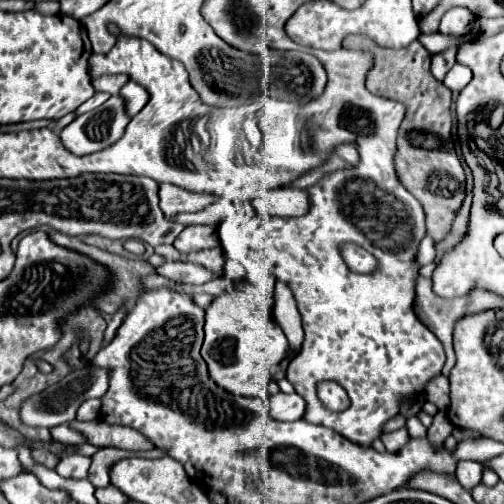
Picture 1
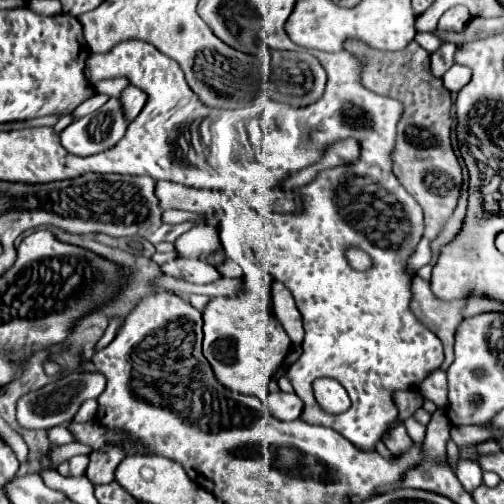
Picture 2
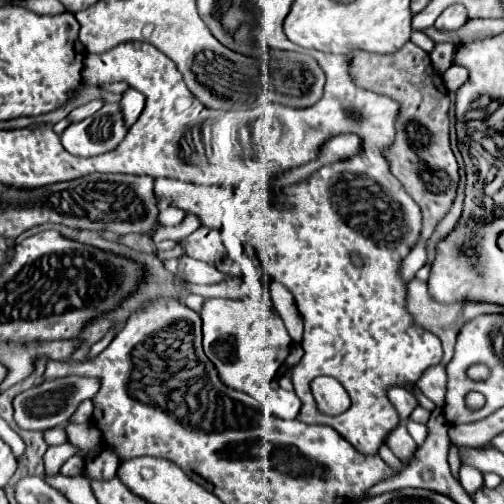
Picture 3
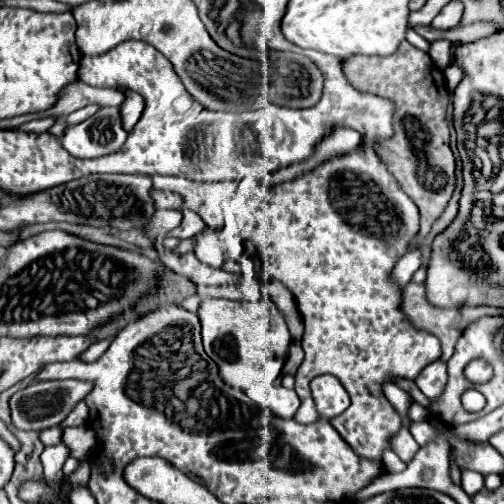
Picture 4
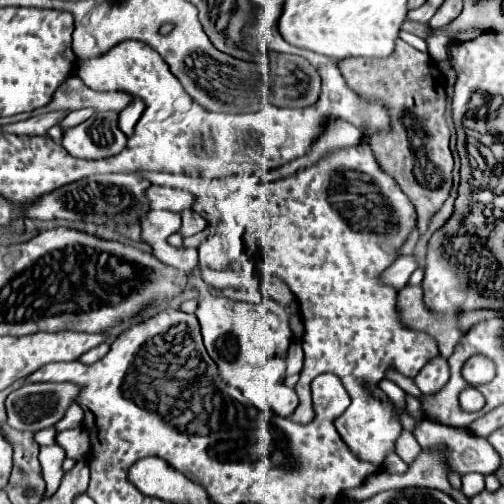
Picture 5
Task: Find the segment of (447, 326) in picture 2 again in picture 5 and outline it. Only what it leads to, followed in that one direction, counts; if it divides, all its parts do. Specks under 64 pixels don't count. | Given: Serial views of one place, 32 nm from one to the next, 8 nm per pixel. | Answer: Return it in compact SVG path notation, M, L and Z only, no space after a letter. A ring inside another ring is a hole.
M404 286L402 290L398 290L398 296L396 296L396 312L398 312L398 316L400 316L400 322L402 322L406 328L412 328L412 330L430 334L430 336L438 342L440 356L444 356L444 358L448 358L448 356L452 354L454 346L460 342L460 338L462 338L474 324L478 324L480 320L494 318L494 312L492 312L492 310L446 314L446 316L434 314L434 312L430 312L428 308L424 308L424 304L422 304L422 288L420 288L420 286Z

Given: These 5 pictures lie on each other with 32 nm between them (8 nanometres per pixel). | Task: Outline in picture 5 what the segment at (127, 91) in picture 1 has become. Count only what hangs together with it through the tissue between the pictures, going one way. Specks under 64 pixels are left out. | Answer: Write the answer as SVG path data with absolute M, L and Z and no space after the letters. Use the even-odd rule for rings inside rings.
M134 98L134 102L126 110L120 112L118 128L124 132L126 138L130 138L134 134L134 126L136 126L138 118L142 116L142 112L144 112L144 102L140 98Z

